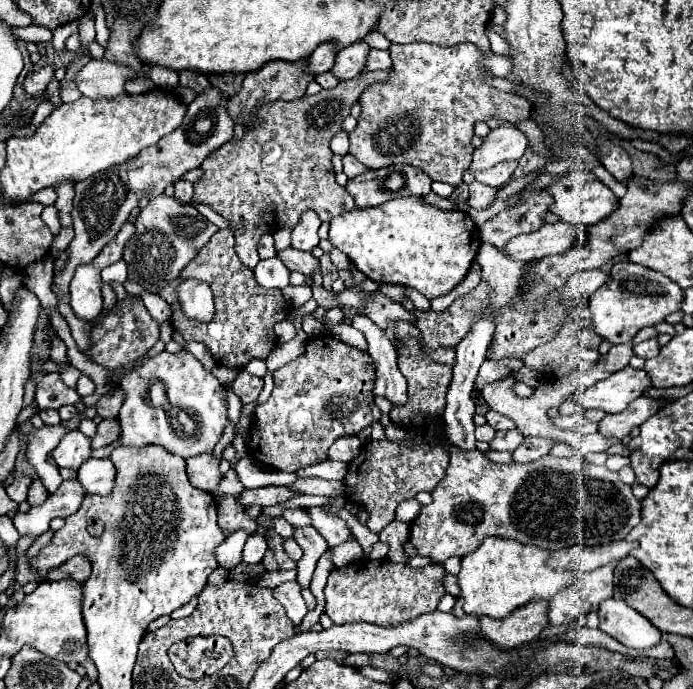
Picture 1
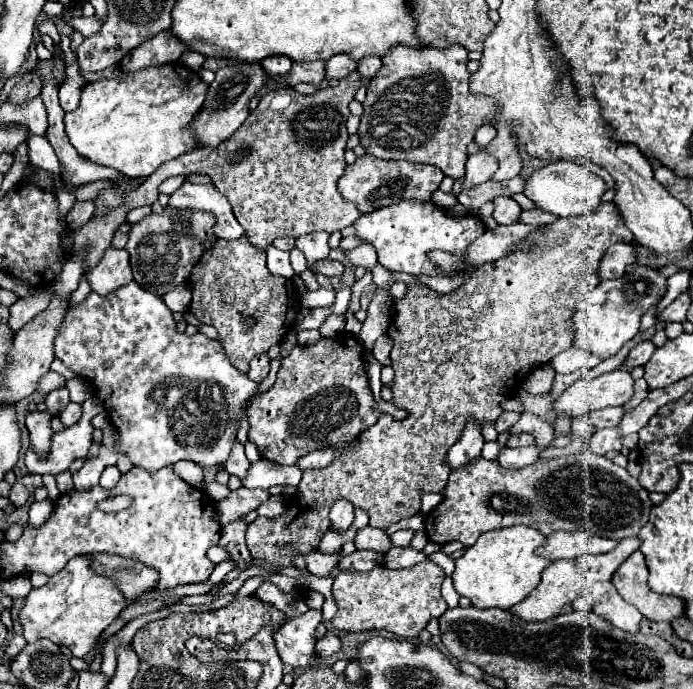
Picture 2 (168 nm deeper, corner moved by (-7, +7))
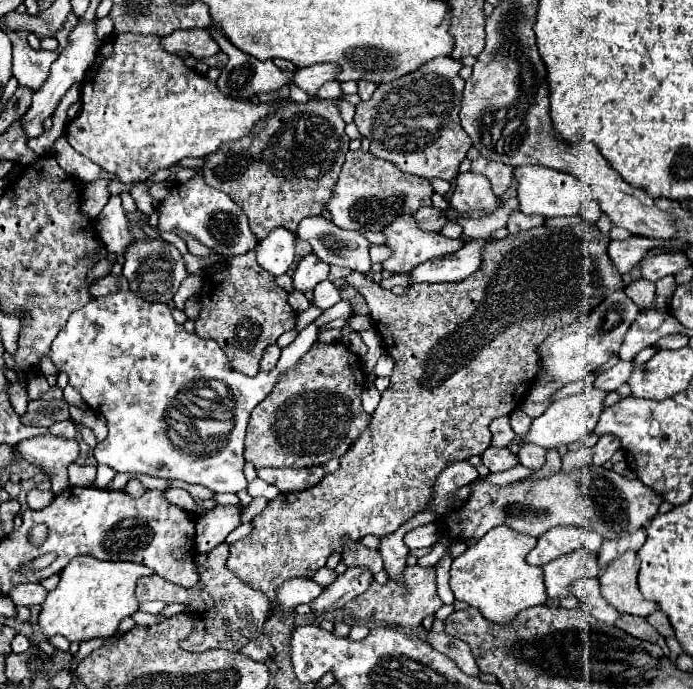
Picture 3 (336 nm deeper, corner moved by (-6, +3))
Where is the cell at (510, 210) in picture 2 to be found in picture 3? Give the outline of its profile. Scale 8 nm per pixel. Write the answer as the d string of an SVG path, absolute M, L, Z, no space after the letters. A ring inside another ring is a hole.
M513 212L509 222L507 222L507 230L509 234L517 234L521 230L529 230L535 226L543 226L545 224L545 216L525 216L523 212Z

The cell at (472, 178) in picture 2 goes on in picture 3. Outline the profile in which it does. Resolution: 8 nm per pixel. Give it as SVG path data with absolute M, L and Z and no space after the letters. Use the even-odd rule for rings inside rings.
M465 172L457 176L457 188L449 200L449 206L463 218L483 218L493 214L499 204L485 176Z

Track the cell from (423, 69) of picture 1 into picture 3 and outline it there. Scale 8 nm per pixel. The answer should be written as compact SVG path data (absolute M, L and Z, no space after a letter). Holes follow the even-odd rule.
M435 58L417 72L389 84L379 84L371 100L357 104L353 122L359 132L371 140L371 154L421 178L443 178L449 182L457 178L457 168L471 148L471 140L459 124L465 84L457 74L459 70L459 60Z

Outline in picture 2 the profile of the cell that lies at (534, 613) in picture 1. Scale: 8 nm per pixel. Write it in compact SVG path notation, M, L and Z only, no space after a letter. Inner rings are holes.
M556 560L546 568L546 572L542 572L542 582L538 588L534 588L522 604L510 608L512 616L518 616L524 622L550 620L558 616L566 604L572 604L580 584L582 576L576 570L576 562Z

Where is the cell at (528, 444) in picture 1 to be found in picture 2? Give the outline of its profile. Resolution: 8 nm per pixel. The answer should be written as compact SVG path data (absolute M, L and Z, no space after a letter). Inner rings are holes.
M526 446L526 448L504 448L498 456L498 462L504 466L504 468L510 468L510 470L516 470L516 468L522 468L522 466L528 466L528 464L534 464L540 456L544 448L542 446Z

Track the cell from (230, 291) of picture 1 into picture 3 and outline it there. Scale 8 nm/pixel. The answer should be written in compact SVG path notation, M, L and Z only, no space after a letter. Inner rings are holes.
M255 252L233 256L223 270L207 272L199 300L203 308L195 320L195 334L215 340L227 354L231 366L245 376L255 376L261 370L259 360L263 350L297 324L297 314L287 302L287 292L257 264Z

